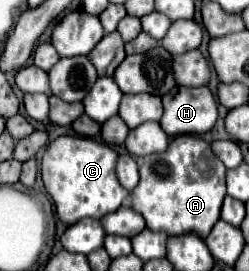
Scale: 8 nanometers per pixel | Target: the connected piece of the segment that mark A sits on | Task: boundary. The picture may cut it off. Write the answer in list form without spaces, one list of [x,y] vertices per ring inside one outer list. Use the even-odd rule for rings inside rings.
[[[173,138],[165,152],[143,158],[143,166],[139,168],[141,180],[131,192],[133,210],[145,218],[147,228],[151,230],[167,232],[171,236],[195,232],[201,238],[207,238],[219,220],[225,198],[225,172],[227,168],[203,138]]]

